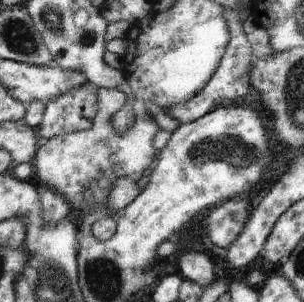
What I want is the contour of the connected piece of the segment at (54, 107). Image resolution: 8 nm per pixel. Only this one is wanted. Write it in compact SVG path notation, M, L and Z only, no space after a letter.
M87 82L45 103L41 124L35 129L38 139L85 131L97 115L98 89Z

